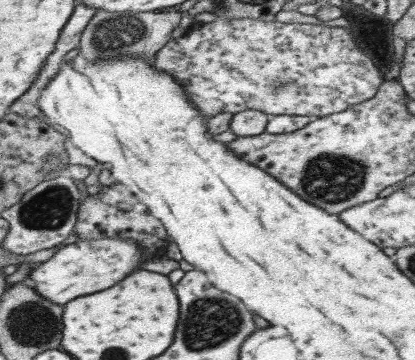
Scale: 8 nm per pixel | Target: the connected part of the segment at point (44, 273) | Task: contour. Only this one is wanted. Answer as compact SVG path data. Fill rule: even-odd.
M111 237L99 238L98 240L82 240L76 241L56 250L47 261L42 264L33 266L27 278L32 281L32 288L42 298L54 304L65 305L68 300L76 298L76 296L84 296L84 294L92 294L92 292L100 292L112 284L116 284L120 278L124 278L126 274L130 274L132 270L138 269L138 262L146 262L150 260L143 256L143 250L135 243L135 240L128 240L127 237Z

